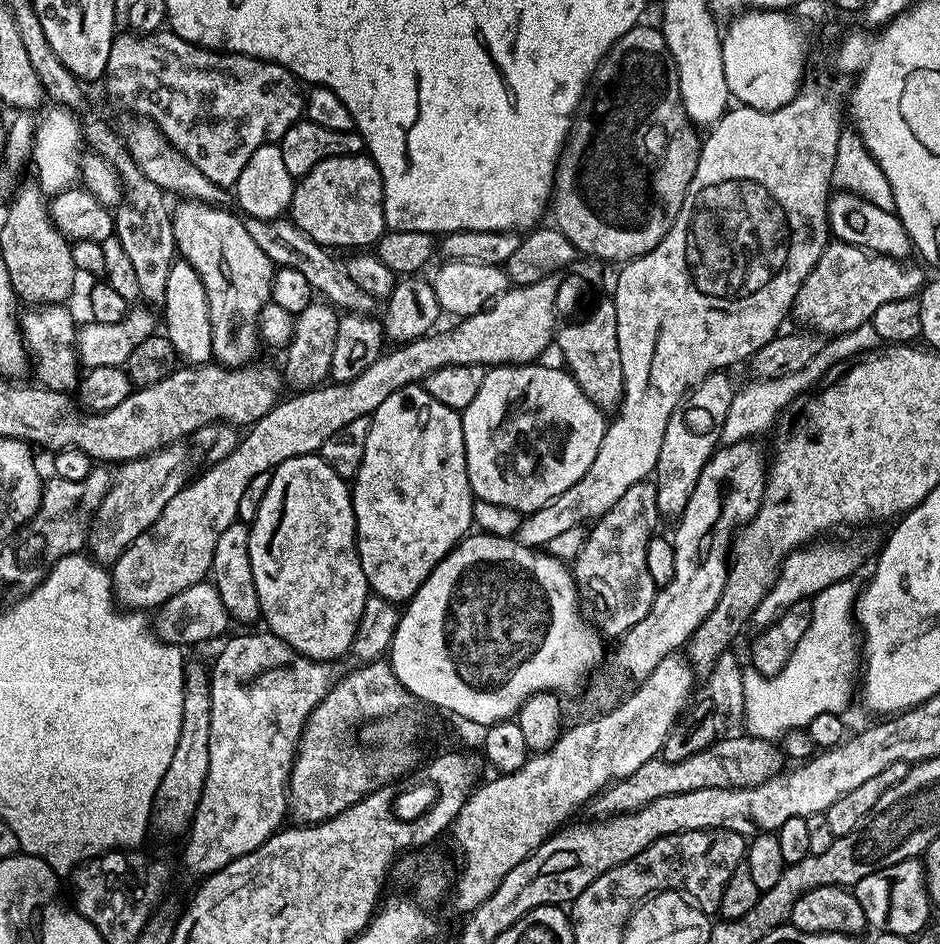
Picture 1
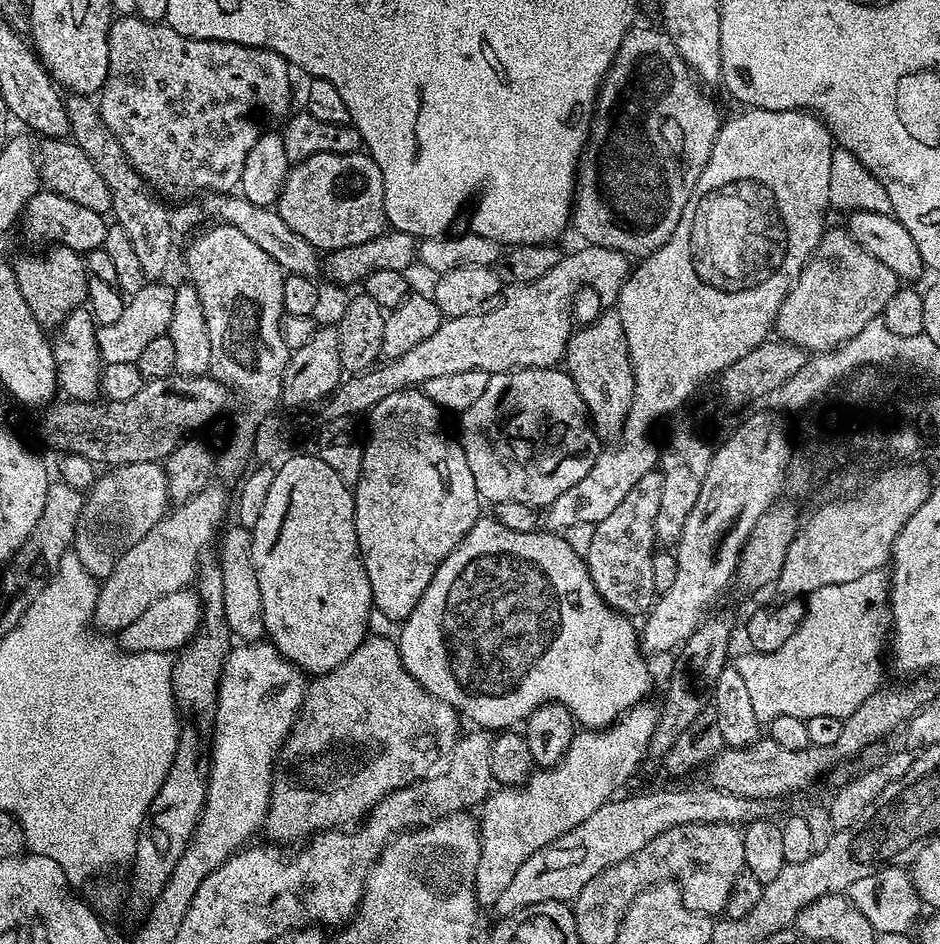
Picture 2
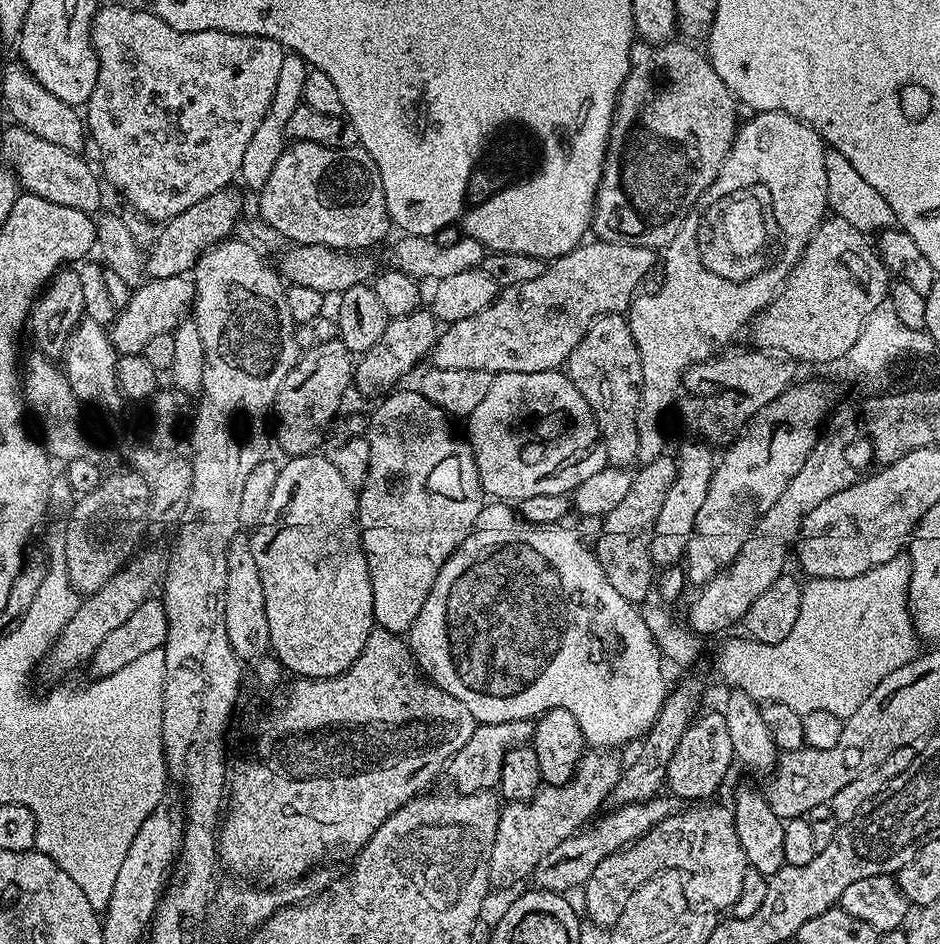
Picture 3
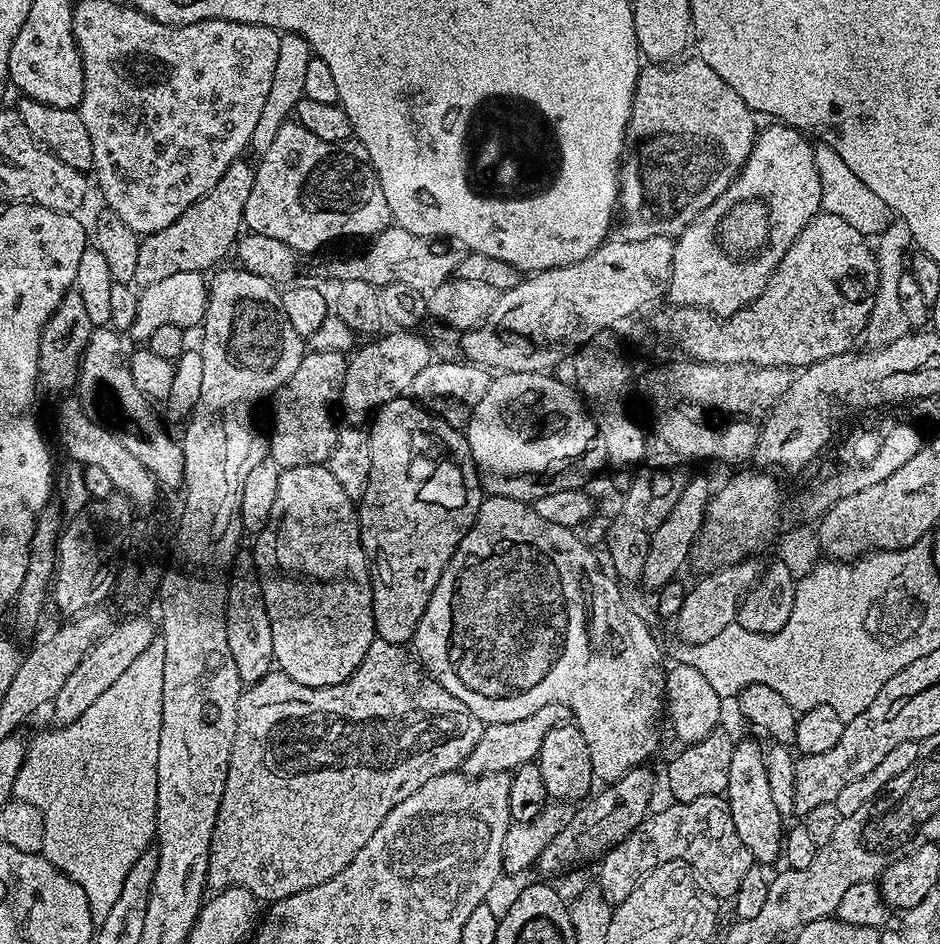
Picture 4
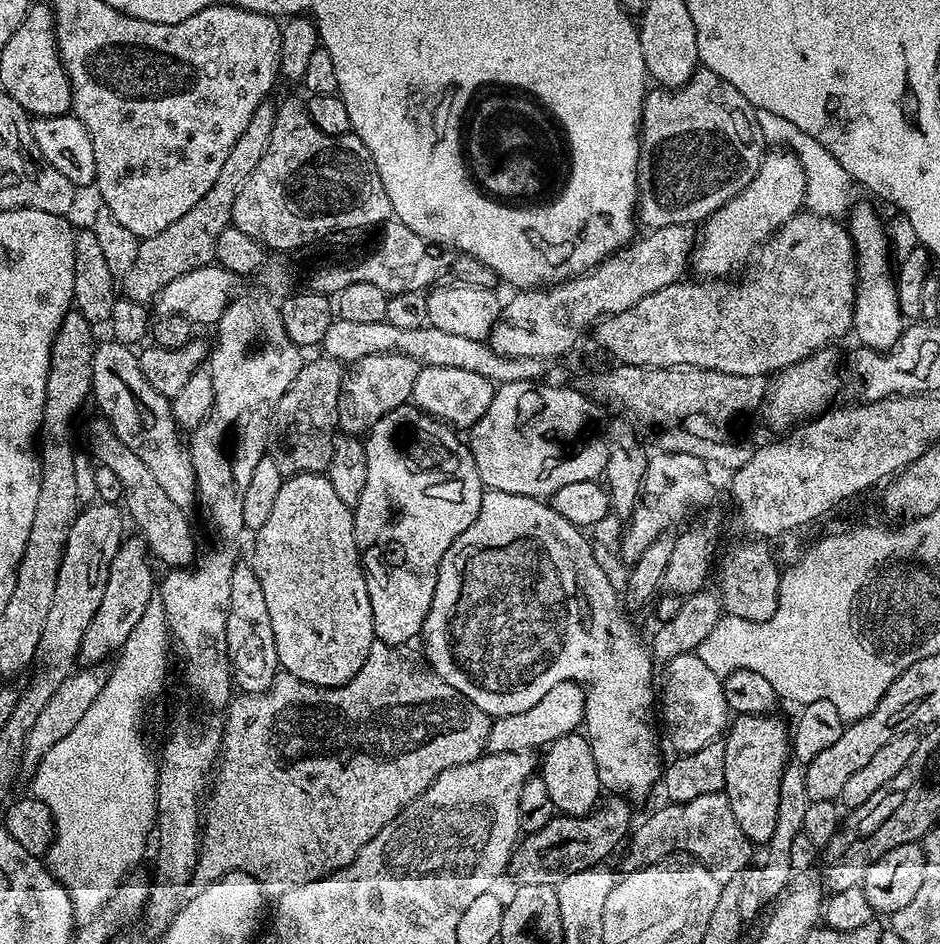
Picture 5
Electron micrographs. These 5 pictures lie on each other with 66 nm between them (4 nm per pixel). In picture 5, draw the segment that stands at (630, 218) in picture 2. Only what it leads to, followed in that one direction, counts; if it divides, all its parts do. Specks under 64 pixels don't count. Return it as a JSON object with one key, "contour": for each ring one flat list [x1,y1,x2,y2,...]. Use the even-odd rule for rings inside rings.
{"contour":[[701,67,692,75,690,82,686,82,681,88,669,90,656,86,653,89,653,92,651,89,645,95,644,105,642,106,642,118,640,119,640,161,636,171,635,206,638,220,643,227,645,224,645,229,648,230,661,228,662,226,674,226,675,224,696,226,707,220,709,216,713,216,723,204,730,202,730,198,737,196,746,186,750,186,754,174,758,174,760,163,763,162,766,155,766,141,762,134,762,126,758,126,756,109,753,108,752,103,746,98,742,98,742,94,738,94,738,90,734,90,734,86,730,86,730,82,718,78,718,74,714,74,709,68]]}

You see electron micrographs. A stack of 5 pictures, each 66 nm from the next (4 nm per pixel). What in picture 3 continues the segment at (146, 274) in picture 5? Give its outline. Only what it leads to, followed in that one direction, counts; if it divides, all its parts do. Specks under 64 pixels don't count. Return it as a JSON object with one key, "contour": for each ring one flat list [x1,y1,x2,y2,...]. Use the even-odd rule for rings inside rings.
{"contour":[[236,186,218,190,202,202,194,202,190,210,178,214,159,229,156,239,152,241,146,252,147,275,157,280,191,273,209,248,221,244,223,240,233,235,232,227,235,226,243,208,244,196]]}

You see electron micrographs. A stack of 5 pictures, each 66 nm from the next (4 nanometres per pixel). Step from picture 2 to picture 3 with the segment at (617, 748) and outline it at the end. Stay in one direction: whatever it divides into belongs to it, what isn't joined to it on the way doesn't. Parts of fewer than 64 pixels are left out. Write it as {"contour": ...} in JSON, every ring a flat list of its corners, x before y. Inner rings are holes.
{"contour":[[604,750,585,751,570,782,541,787,533,800,508,804,501,811,488,867,488,882,493,889,512,888,519,880,527,881,538,862,542,862,554,846,576,835,605,807,604,800,606,804,622,771,622,764,612,756,615,755]]}

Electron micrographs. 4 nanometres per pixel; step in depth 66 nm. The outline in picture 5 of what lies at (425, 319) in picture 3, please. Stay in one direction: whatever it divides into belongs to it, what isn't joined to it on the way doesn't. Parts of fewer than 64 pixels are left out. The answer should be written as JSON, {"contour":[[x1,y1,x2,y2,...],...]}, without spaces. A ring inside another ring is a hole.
{"contour":[[397,352,370,354,368,358,358,358,347,365,344,368,340,391,339,431,350,436,363,437,372,429,374,422,378,422,378,418,390,414,390,410,398,410,398,406,409,403,421,367,414,358]]}

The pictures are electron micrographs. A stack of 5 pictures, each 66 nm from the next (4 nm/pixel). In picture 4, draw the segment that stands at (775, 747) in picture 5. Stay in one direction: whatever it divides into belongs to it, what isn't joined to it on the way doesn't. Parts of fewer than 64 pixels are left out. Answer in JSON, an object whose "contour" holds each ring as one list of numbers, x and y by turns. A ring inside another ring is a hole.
{"contour":[[742,738,736,740,734,758,730,762,730,782,726,799,730,806,730,814,734,814,734,827,738,830,738,838,742,838,746,850,750,850,753,861,760,866,772,866,775,860,779,861,782,856,786,820,785,817,778,814,778,810,774,806,774,797,770,794,770,778,766,778,764,748,758,741,742,740]]}

